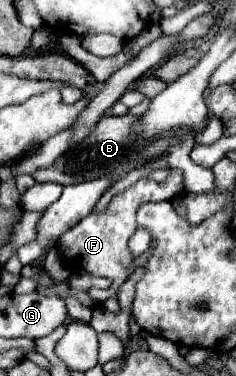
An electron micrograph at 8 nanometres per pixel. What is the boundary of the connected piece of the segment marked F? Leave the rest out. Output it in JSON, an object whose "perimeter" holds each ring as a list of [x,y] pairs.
{"perimeter":[[[171,169],[171,175],[169,175],[169,179],[165,183],[139,179],[135,185],[131,185],[123,193],[115,195],[103,213],[99,213],[99,215],[91,213],[83,221],[79,221],[73,229],[63,233],[63,237],[59,241],[59,249],[65,255],[65,261],[69,263],[71,269],[85,269],[85,271],[89,271],[93,275],[107,277],[107,279],[113,281],[113,285],[109,289],[91,287],[87,291],[87,295],[95,301],[95,305],[103,305],[107,299],[117,297],[119,287],[127,281],[127,277],[135,269],[133,267],[135,257],[129,251],[127,241],[133,235],[133,231],[137,229],[137,221],[135,221],[137,207],[147,203],[147,201],[171,201],[181,191],[183,191],[183,177],[181,177],[181,171],[177,171],[177,169]]]}

